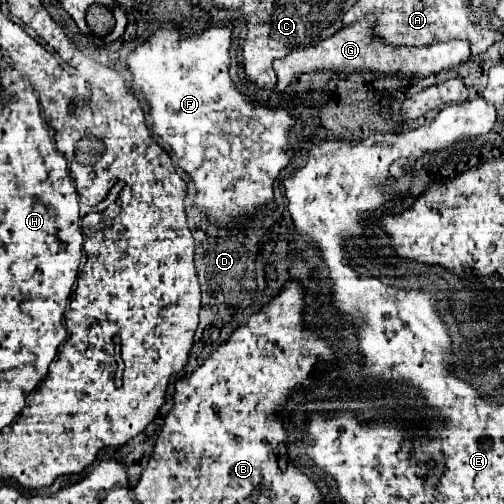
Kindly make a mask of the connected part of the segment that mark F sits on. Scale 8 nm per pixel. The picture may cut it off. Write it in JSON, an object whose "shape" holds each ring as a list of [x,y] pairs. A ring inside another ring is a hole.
{"shape":[[[164,25],[144,45],[140,45],[130,57],[128,67],[134,73],[134,89],[140,89],[150,103],[152,127],[174,151],[178,165],[192,177],[196,185],[194,205],[202,217],[230,223],[238,215],[256,213],[264,205],[272,203],[272,183],[280,169],[290,161],[288,129],[294,123],[284,109],[270,111],[256,103],[250,103],[230,81],[230,27],[210,27],[200,35],[186,37],[178,29]]]}

